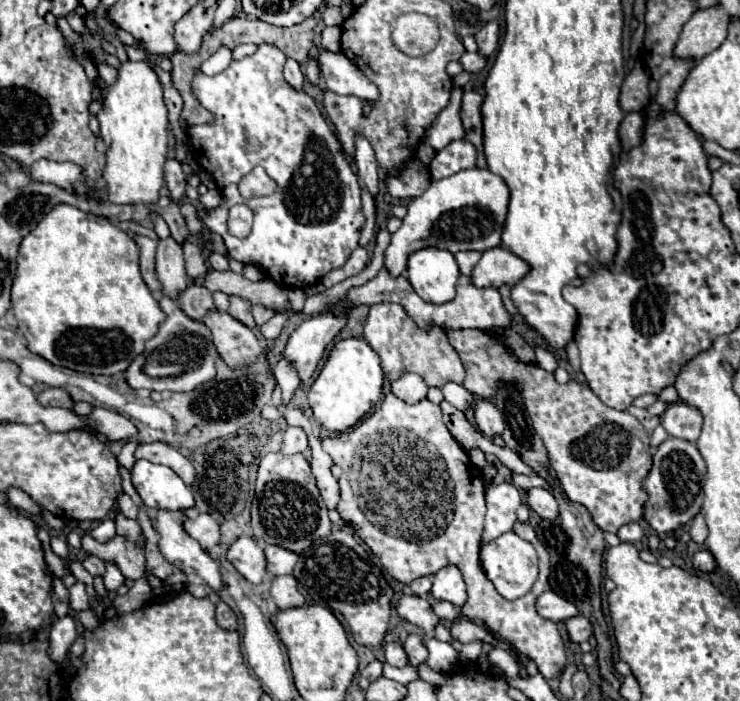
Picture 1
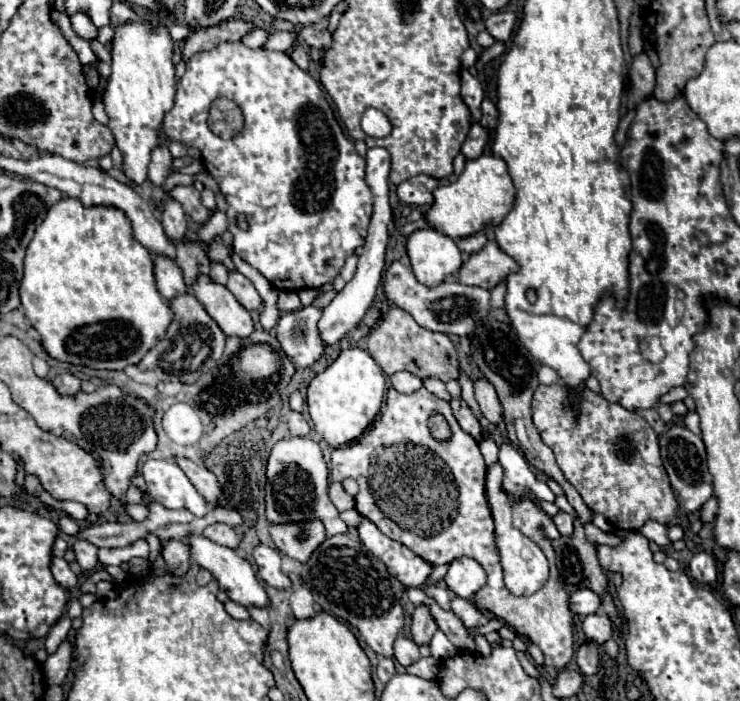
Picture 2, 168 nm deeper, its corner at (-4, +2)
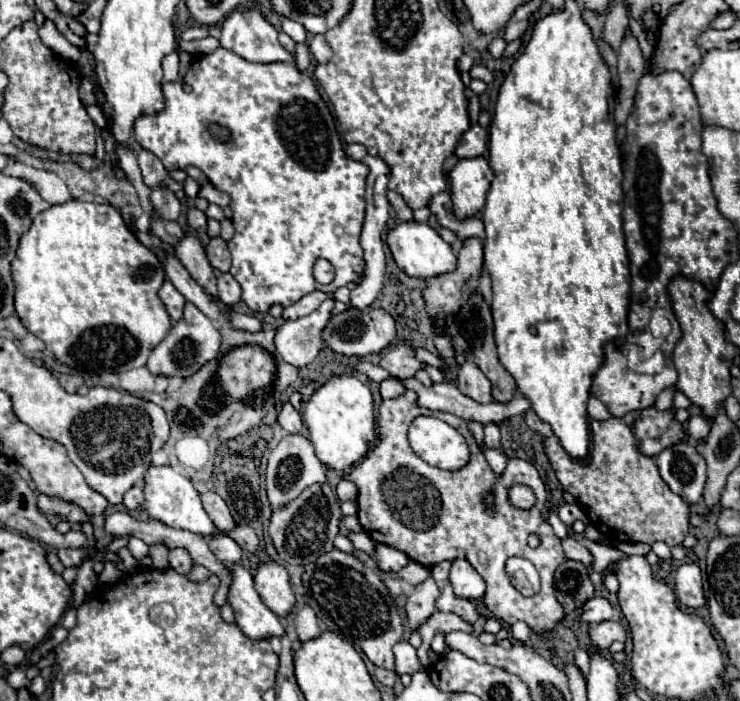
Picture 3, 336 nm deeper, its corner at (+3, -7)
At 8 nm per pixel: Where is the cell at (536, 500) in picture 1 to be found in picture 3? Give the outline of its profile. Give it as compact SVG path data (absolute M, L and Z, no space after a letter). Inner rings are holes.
M565 539L563 541L563 551L567 555L567 559L573 559L573 561L581 561L587 569L593 565L593 555L589 549L585 549L581 543L577 543L575 539Z

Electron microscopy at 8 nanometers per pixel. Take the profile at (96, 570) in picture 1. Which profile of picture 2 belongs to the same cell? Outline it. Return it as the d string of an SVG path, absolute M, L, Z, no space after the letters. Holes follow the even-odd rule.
M76 540L74 554L76 554L76 562L80 564L82 570L94 572L98 568L98 548L92 542Z

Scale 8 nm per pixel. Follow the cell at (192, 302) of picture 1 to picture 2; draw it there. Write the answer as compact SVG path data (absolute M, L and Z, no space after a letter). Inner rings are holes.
M180 242L176 244L176 264L184 274L186 286L192 286L200 274L210 272L210 260L206 250L198 242Z

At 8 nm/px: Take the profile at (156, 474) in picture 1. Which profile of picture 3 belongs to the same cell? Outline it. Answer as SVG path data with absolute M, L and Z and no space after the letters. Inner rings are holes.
M153 465L149 467L145 475L145 509L151 519L161 521L175 529L187 529L203 537L211 537L217 531L215 523L205 513L201 497L193 487L193 483L181 473L177 473L173 467L153 467Z

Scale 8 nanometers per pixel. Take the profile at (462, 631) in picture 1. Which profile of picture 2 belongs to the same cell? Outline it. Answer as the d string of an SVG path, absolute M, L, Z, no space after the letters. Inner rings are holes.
M454 598L452 600L452 612L462 620L462 624L466 628L474 628L474 626L482 626L488 622L488 618L474 606L474 602L464 600L464 598Z

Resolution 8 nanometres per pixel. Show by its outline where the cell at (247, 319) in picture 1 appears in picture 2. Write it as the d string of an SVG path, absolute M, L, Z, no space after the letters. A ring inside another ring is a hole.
M230 272L230 278L228 278L228 286L226 286L234 298L248 310L248 312L256 312L262 308L262 298L258 296L254 284L250 278L242 276L240 272Z

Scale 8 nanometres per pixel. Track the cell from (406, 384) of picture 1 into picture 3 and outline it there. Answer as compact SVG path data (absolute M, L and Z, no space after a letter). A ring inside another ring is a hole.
M383 381L379 391L383 399L393 399L393 397L399 397L405 391L405 387L399 381Z

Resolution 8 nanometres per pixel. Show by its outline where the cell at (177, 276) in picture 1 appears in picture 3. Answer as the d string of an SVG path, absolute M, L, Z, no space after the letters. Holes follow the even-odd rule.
M151 187L151 203L169 221L177 221L181 215L181 201L169 187Z

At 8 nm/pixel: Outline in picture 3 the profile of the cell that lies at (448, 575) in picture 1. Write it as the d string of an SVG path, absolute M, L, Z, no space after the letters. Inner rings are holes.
M467 559L453 561L449 583L453 585L453 591L457 593L457 597L481 599L485 595L485 581Z

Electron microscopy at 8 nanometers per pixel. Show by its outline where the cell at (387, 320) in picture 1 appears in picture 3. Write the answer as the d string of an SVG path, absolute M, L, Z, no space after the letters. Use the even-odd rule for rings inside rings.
M397 345L397 347L385 349L379 357L379 365L383 369L389 369L389 373L393 373L393 377L399 377L399 379L413 377L423 367L423 363L415 359L411 345Z

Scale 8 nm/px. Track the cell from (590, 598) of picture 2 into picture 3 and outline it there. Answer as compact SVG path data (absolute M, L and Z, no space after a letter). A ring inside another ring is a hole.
M593 597L583 605L583 621L601 623L613 617L613 607L605 597Z

